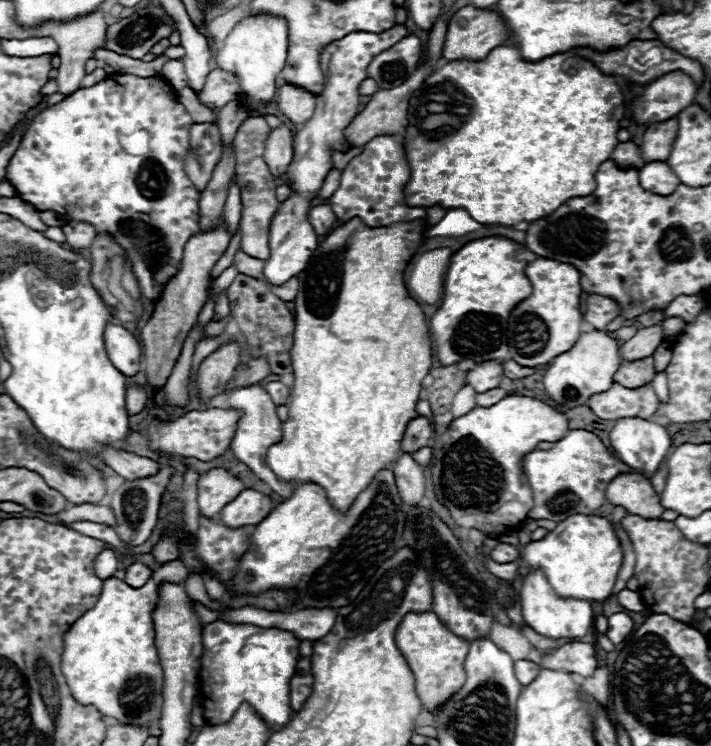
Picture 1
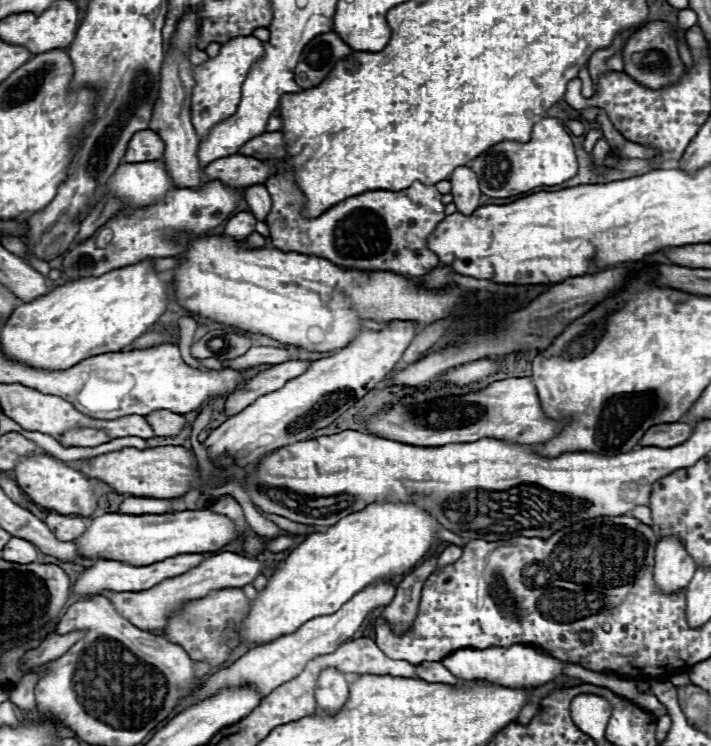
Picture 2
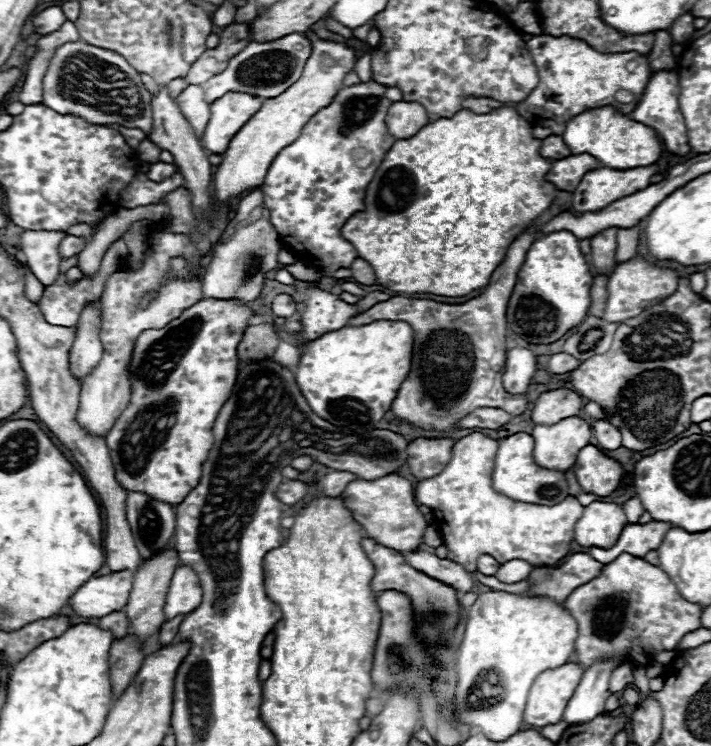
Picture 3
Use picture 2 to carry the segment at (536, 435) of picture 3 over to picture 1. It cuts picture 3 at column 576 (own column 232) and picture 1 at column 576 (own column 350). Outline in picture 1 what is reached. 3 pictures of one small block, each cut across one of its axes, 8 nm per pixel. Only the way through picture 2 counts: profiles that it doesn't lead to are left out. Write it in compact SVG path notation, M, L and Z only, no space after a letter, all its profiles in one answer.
M606 330L582 332L576 344L568 352L556 356L550 362L550 368L544 374L544 388L552 400L556 400L566 408L582 406L588 402L592 394L604 392L606 388L610 388L610 384L614 382L612 376L618 370L620 362L622 362L620 346L618 346L618 340L610 336L610 332Z

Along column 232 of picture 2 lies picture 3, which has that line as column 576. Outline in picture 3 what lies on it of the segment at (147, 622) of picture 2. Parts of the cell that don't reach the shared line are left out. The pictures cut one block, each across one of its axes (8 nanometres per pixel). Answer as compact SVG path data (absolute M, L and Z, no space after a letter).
M576 552L562 558L554 566L534 566L532 574L528 576L528 580L534 586L524 594L548 596L558 604L562 604L574 588L590 582L594 576L600 574L600 570L602 564L594 560L590 554Z

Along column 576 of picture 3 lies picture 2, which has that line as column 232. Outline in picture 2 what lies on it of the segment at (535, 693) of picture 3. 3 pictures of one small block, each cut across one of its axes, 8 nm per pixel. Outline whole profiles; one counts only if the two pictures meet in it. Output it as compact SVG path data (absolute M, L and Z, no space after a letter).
M380 580L378 584L372 584L370 588L362 590L358 596L350 598L338 612L334 612L330 616L318 616L314 620L308 620L306 624L302 624L302 628L298 628L298 632L292 632L290 636L280 636L278 640L272 640L270 644L262 644L262 646L256 646L256 648L248 650L244 656L240 656L228 668L222 668L216 674L208 676L208 680L194 694L194 698L200 702L200 700L206 700L206 698L214 696L222 688L238 686L238 684L254 684L260 690L262 696L268 696L274 688L278 688L278 686L286 684L288 680L292 680L294 676L298 676L308 660L312 660L316 656L332 654L338 646L342 646L348 638L352 638L354 632L360 628L362 620L374 608L388 606L392 602L394 592L396 590L394 590L392 582L388 582L388 580Z

